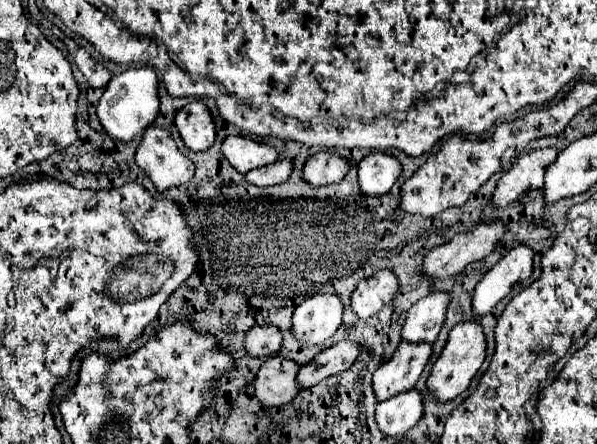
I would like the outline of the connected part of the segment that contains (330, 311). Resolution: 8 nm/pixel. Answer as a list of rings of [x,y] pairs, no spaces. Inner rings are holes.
[[[317,294],[303,300],[293,314],[293,334],[307,344],[323,344],[341,326],[343,302],[337,294]]]

